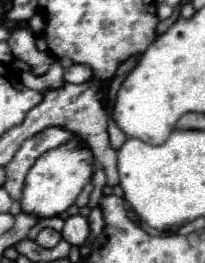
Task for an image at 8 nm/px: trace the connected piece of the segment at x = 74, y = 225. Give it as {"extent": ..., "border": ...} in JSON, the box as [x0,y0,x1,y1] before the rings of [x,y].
{"extent":[61,215,89,245],"border":[[[81,215],[67,217],[61,235],[71,245],[83,245],[85,239],[87,239],[87,235],[89,235],[89,221],[85,217],[81,217]]]}

